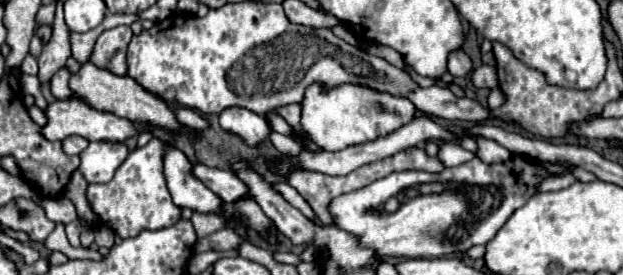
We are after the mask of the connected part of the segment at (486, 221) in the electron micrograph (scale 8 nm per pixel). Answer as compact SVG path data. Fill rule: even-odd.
M477 155L461 163L457 167L445 167L441 173L425 173L425 171L401 171L391 173L389 177L383 177L359 191L339 195L331 201L331 213L335 215L335 225L357 235L361 239L363 247L371 247L381 257L405 257L405 259L419 259L419 257L445 257L453 253L465 253L471 245L485 245L495 237L495 233L505 225L505 221L511 217L515 209L525 205L525 201L539 191L541 181L553 175L567 175L575 169L575 165L569 165L567 161L555 161L555 165L563 167L561 173L551 173L545 165L535 163L521 155L511 155L511 159L503 163L483 163ZM423 183L441 183L441 193L427 193L423 195ZM395 197L399 201L399 207L389 213L385 211L387 199Z

